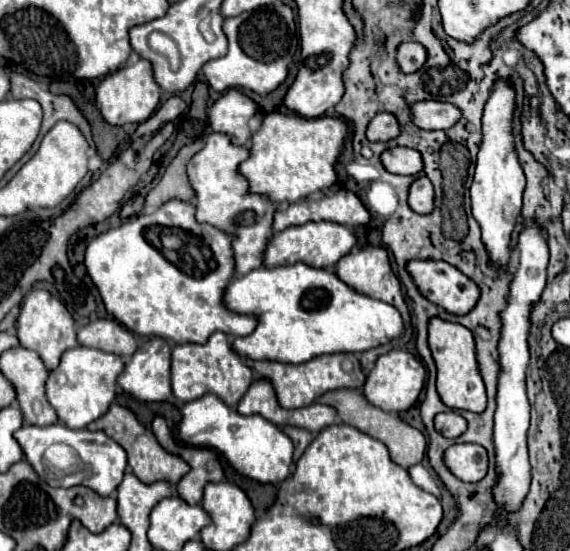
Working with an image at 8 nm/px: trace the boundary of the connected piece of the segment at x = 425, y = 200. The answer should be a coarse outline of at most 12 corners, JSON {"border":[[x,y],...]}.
{"border":[[427,176],[415,178],[407,202],[413,212],[433,210],[433,186]]}

